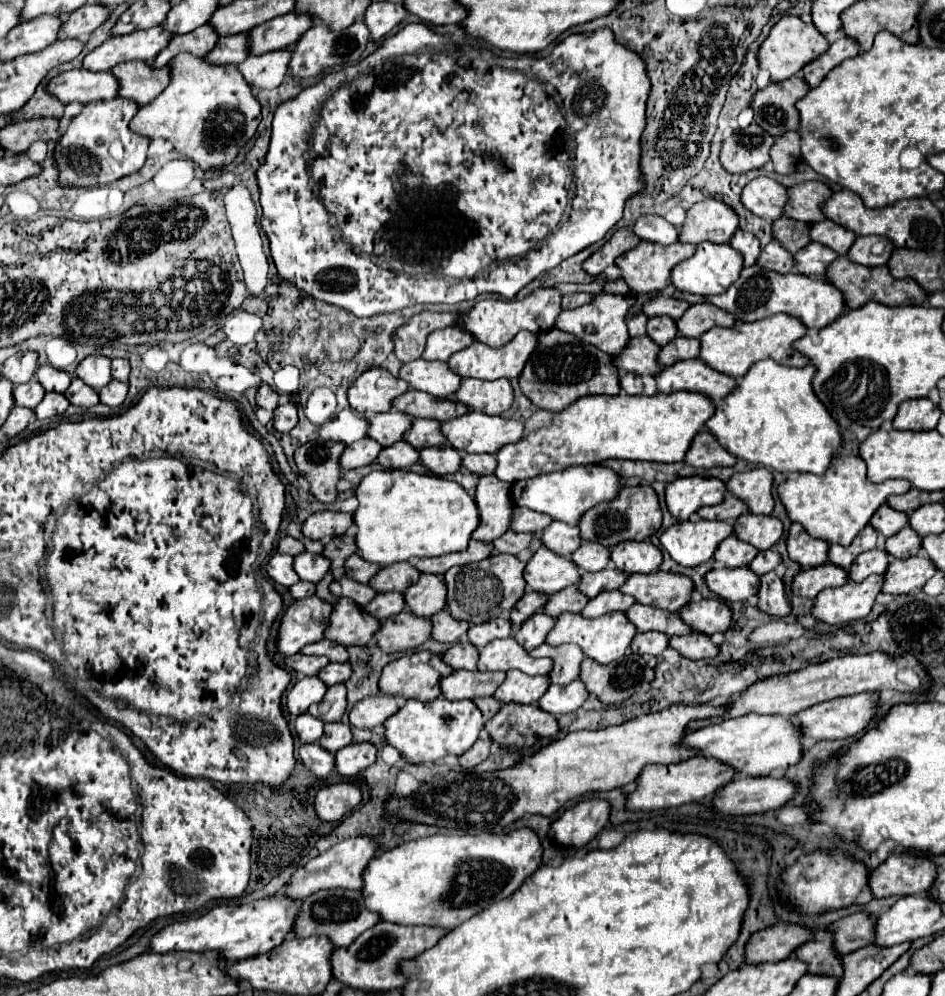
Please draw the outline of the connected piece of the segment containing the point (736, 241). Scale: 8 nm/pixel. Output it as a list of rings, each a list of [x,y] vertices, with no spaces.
[[[744,230],[734,232],[734,236],[730,238],[730,246],[742,254],[744,266],[752,266],[760,254],[758,238],[752,232],[744,232]]]

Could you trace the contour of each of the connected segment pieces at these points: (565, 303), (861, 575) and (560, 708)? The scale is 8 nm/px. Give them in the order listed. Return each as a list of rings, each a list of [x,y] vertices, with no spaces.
[[[566,294],[562,298],[562,308],[576,308],[580,304],[586,304],[590,302],[594,296],[592,294]]]
[[[868,550],[862,552],[850,566],[848,578],[854,582],[862,582],[870,574],[884,574],[888,568],[888,554],[884,550]]]
[[[574,680],[566,686],[550,686],[536,704],[542,706],[544,712],[552,716],[560,716],[560,714],[570,714],[576,708],[580,708],[586,698],[588,698],[586,686],[580,680]]]

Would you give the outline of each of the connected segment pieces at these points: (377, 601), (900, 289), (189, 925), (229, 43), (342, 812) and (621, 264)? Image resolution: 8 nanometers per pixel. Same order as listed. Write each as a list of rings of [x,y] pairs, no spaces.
[[[386,592],[386,594],[378,594],[364,610],[368,614],[372,614],[374,618],[382,620],[382,618],[390,618],[398,612],[402,612],[406,608],[404,596],[398,592]]]
[[[846,256],[836,258],[826,274],[824,274],[826,282],[830,282],[832,286],[836,286],[838,290],[842,290],[846,308],[858,308],[862,304],[866,304],[868,300],[886,304],[886,306],[902,306],[902,304],[924,304],[926,302],[926,292],[912,280],[912,278],[904,278],[904,280],[896,280],[890,276],[888,266],[878,266],[878,268],[868,268],[868,266],[860,266],[850,262]]]
[[[268,896],[260,898],[250,904],[234,906],[234,904],[220,904],[212,908],[202,918],[192,918],[186,922],[176,922],[166,926],[160,934],[152,940],[154,952],[170,952],[170,950],[188,950],[188,952],[206,952],[218,950],[222,952],[226,962],[240,962],[244,958],[252,958],[264,954],[276,946],[294,930],[294,918],[298,916],[298,900],[288,896]]]
[[[248,32],[222,36],[216,48],[204,56],[212,64],[240,64],[250,56],[248,50]]]
[[[336,782],[318,790],[314,810],[322,822],[340,822],[362,800],[362,794],[352,782]]]
[[[640,242],[636,248],[622,254],[614,264],[620,268],[622,280],[630,286],[630,290],[636,296],[656,294],[656,292],[662,292],[670,284],[672,268],[676,264],[680,264],[682,260],[688,260],[694,254],[694,250],[696,250],[696,246],[682,244],[682,242],[674,242],[670,246],[658,246],[658,244],[652,244],[652,242]]]

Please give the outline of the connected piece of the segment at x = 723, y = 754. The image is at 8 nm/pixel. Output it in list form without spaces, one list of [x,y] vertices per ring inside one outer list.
[[[746,714],[740,718],[724,720],[720,724],[710,724],[708,728],[700,728],[696,732],[690,732],[684,738],[684,744],[688,748],[698,750],[702,756],[712,756],[722,760],[724,764],[730,764],[738,772],[744,772],[748,776],[770,776],[786,772],[788,766],[794,766],[800,762],[804,752],[804,736],[796,720],[786,716],[758,716],[758,714]]]

